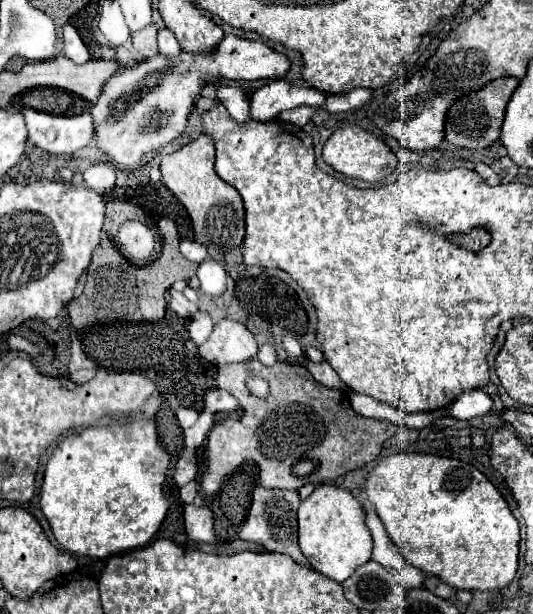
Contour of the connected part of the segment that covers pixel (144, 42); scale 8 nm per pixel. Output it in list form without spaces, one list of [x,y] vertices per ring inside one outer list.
[[[150,23],[144,29],[140,29],[134,37],[132,37],[132,45],[134,49],[142,55],[142,57],[154,57],[158,53],[156,47],[156,25]]]

